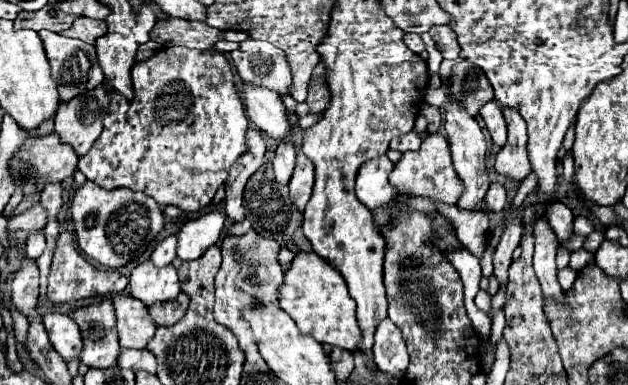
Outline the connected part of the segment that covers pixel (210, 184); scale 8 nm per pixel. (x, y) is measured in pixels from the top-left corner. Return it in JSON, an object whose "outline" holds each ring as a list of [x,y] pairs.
{"outline":[[[183,46],[161,48],[151,58],[133,66],[133,88],[135,96],[127,102],[125,112],[119,112],[119,106],[109,106],[101,136],[79,160],[77,168],[87,180],[93,180],[107,190],[131,188],[133,192],[151,196],[161,206],[173,204],[183,212],[197,212],[213,200],[217,188],[229,176],[229,166],[247,146],[245,132],[249,120],[235,88],[229,60],[217,50],[199,52]]]}

